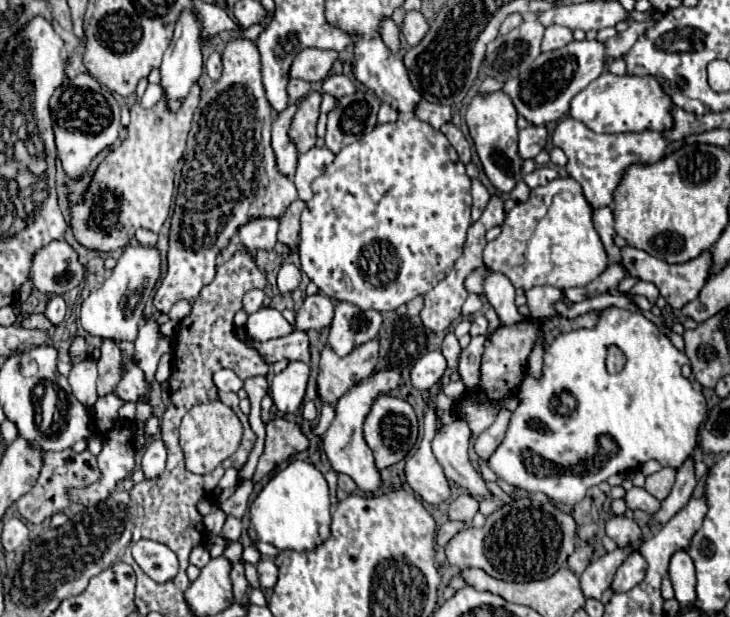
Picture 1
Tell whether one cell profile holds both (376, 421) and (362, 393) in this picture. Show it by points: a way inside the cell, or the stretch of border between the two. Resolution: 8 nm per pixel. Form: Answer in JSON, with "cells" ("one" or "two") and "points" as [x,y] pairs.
{"cells":"two","points":[[379,471],[376,467],[372,450],[366,443],[363,426],[368,413],[372,410],[378,397],[391,393]]}

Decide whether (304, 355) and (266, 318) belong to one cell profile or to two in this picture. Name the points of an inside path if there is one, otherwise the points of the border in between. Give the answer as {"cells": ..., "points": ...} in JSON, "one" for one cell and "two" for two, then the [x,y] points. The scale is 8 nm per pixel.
{"cells":"two","points":[[247,336],[256,341],[264,342],[292,334],[292,331],[295,330]]}

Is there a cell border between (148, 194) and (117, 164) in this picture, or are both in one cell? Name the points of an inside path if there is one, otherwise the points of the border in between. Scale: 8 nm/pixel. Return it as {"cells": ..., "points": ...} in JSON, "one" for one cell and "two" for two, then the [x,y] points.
{"cells":"one","points":[[119,182]]}

